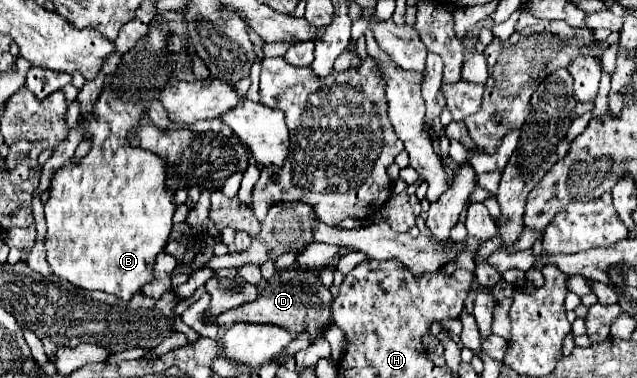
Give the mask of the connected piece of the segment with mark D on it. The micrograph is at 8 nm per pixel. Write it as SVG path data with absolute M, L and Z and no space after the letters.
M284 265L280 269L280 273L276 273L264 287L264 291L260 293L260 297L254 303L246 303L238 309L226 311L218 317L218 325L232 325L236 321L244 321L244 323L260 323L260 325L278 325L282 329L286 329L292 339L296 339L302 331L306 331L310 335L310 343L316 341L318 335L324 335L324 329L330 327L332 321L332 313L330 313L330 305L332 305L334 297L330 293L328 287L322 285L320 275L316 271L310 271L306 267L300 265Z

